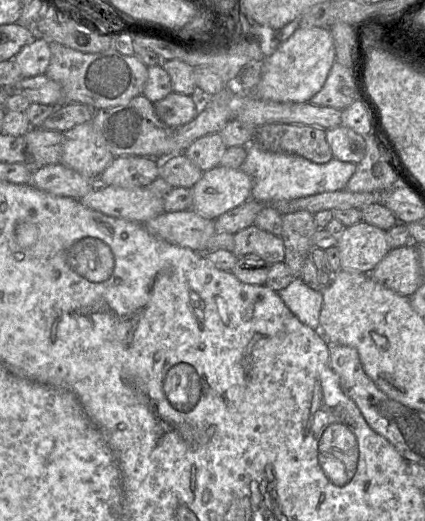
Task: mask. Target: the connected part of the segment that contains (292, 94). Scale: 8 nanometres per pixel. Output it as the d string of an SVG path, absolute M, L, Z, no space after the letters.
M298 28L264 58L261 79L253 95L273 102L309 102L322 89L335 61L335 47L329 28Z

